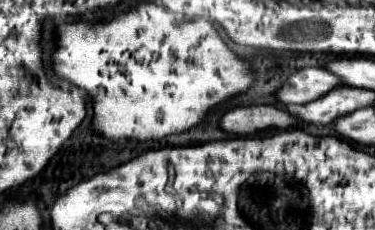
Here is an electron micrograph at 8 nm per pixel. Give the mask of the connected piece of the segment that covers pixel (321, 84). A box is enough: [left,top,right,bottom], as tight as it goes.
[275,67,341,105]

